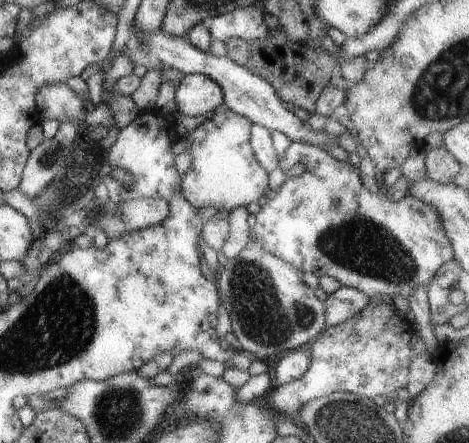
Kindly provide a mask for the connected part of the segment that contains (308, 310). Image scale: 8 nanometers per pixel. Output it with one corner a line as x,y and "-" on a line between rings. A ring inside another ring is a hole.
244,247
236,256
226,259
216,272
215,285
219,303
231,320
231,332
240,343
240,351
255,359
265,360
272,354
292,351
296,346
310,342
325,327
323,302
314,295
314,289
304,284
302,272
260,248

